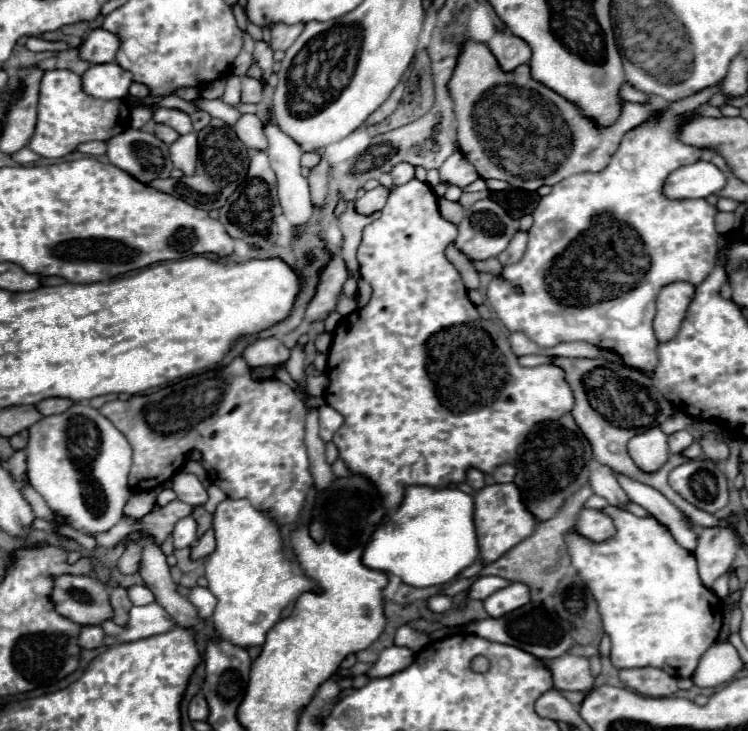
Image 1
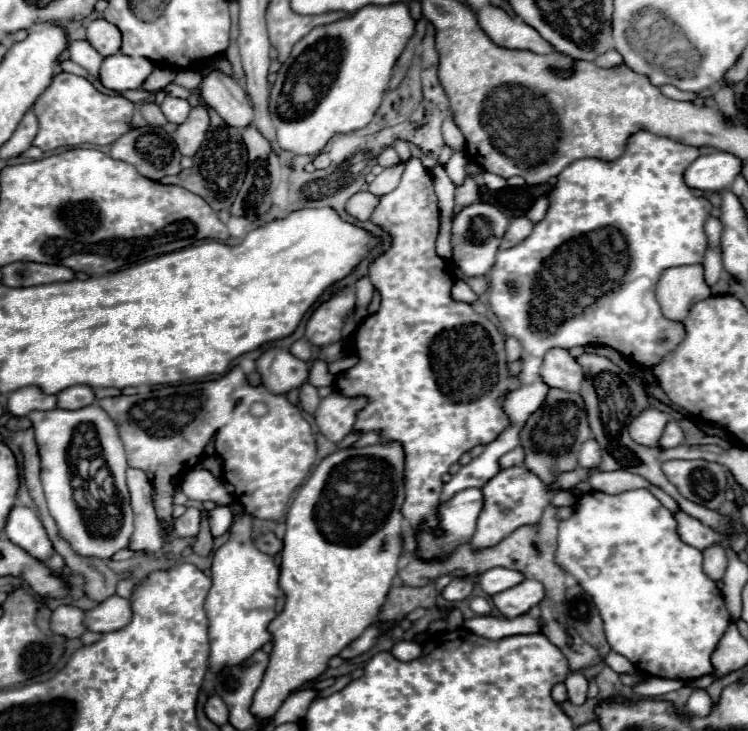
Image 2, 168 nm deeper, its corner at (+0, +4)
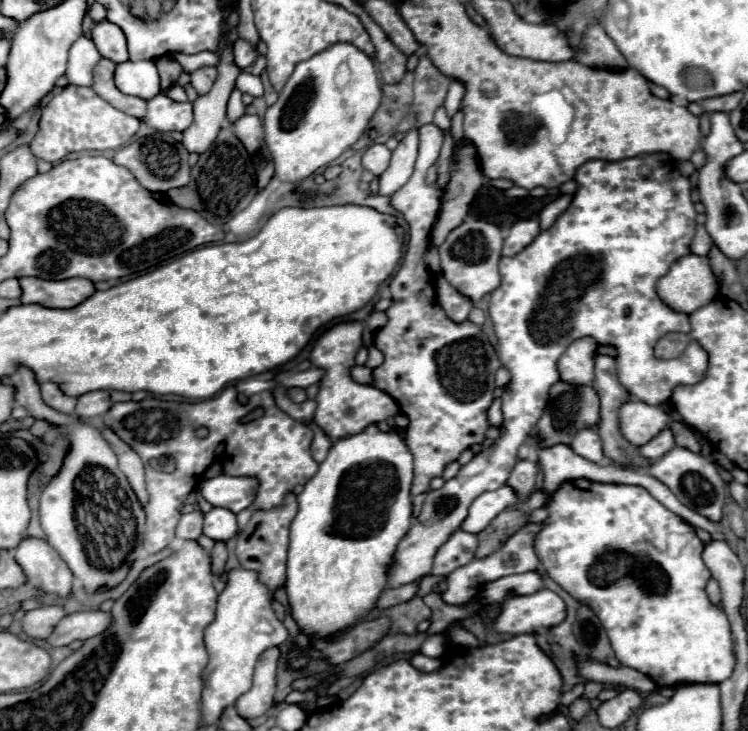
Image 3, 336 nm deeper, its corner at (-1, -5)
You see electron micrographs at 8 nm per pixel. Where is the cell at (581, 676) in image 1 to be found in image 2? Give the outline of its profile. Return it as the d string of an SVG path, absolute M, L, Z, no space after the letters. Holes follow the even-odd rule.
M571 672L565 680L565 686L567 686L567 694L569 694L569 700L573 704L583 704L587 700L587 678L581 674L581 672Z

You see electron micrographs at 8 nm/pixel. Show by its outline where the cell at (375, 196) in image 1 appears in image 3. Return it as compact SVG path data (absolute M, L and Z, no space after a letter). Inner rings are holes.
M408 131L392 153L390 167L380 175L380 195L396 193L412 175L418 155L418 131Z

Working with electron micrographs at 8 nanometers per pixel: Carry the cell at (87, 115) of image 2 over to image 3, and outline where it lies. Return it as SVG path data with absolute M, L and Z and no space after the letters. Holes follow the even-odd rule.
M68 85L42 107L38 133L34 135L30 149L34 157L58 163L68 153L76 151L118 149L130 141L130 137L138 131L138 125L140 125L138 119L118 111L116 107L106 103L100 95L96 95L90 87Z

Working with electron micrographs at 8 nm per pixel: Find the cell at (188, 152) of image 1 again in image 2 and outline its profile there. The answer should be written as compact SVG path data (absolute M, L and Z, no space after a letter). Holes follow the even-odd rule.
M199 104L199 106L191 108L189 118L183 124L179 124L177 132L173 134L181 154L193 156L199 150L201 142L205 140L207 130L209 130L209 112L205 106Z

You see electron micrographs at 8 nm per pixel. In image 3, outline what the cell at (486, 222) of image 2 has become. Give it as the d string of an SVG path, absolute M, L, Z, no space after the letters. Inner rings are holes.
M470 217L462 225L458 225L438 249L442 273L460 293L470 297L472 301L478 301L500 285L500 275L498 275L498 261L502 257L500 249L502 249L500 227L488 221Z

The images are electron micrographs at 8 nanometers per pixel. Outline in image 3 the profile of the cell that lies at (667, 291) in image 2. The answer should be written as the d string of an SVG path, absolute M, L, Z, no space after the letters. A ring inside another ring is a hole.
M686 255L682 259L678 259L670 267L670 271L658 281L656 293L672 311L692 315L698 307L704 307L704 305L708 305L708 303L712 303L716 299L718 287L716 287L716 279L714 279L714 273L710 269L708 259L698 257L698 255Z

